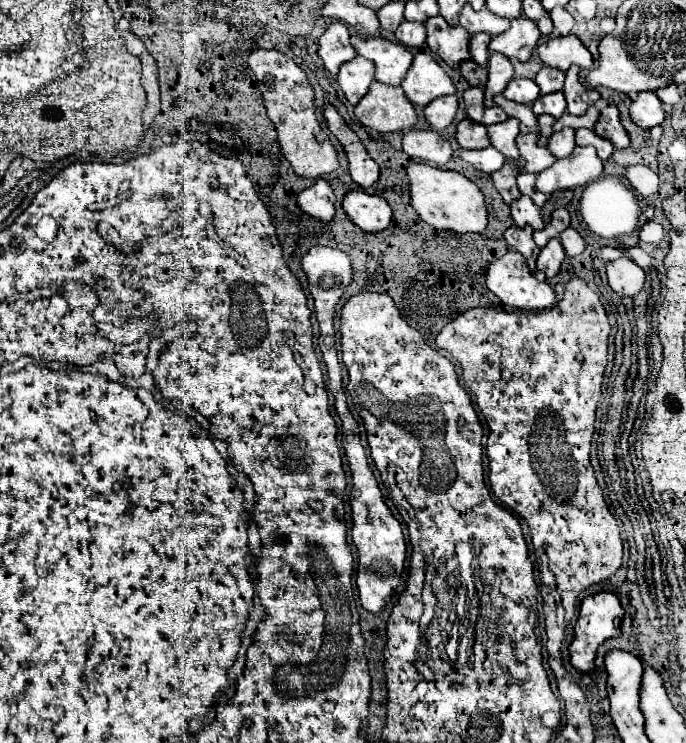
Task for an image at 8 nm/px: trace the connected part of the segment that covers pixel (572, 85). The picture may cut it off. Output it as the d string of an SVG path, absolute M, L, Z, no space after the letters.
M571 66L567 72L565 72L565 98L567 98L567 112L569 114L583 114L587 112L589 106L593 106L601 94L593 88L587 88L579 82L579 72L581 68L579 66Z

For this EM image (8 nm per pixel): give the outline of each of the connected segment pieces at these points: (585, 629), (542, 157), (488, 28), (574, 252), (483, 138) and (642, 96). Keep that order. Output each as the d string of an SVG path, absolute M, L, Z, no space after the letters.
M599 592L595 596L587 596L581 602L581 614L575 624L575 638L569 646L571 664L581 672L593 672L595 670L595 650L599 644L603 644L609 638L621 636L621 620L625 616L625 610L619 602L619 598L613 592Z
M519 134L517 136L517 146L521 152L521 158L525 160L525 166L521 168L521 172L541 172L549 166L555 164L555 156L551 156L551 152L545 146L537 144L539 134Z
M465 4L461 16L459 16L459 24L469 32L469 34L477 34L477 32L487 32L491 36L503 34L509 28L509 20L507 18L499 18L497 14L489 12L489 8L483 8L479 12L475 12L471 8L471 4Z
M567 228L561 232L559 242L563 244L567 256L579 256L585 250L585 240L581 238L581 234L575 228Z
M465 118L457 124L457 142L465 150L481 150L491 144L491 140L487 136L487 126L473 122L469 118Z
M639 92L631 104L631 120L641 128L653 128L665 118L663 104L655 92Z

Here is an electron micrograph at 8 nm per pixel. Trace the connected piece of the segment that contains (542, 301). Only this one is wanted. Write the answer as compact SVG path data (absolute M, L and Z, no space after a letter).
M507 252L505 256L501 256L499 260L495 260L489 270L487 270L487 288L507 306L517 308L517 310L547 310L553 306L555 302L555 290L547 284L547 282L539 282L529 266L527 260L523 260L523 256L519 256L519 252Z

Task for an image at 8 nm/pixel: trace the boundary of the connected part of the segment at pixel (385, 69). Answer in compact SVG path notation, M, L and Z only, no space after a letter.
M351 36L351 44L363 58L375 62L377 82L399 86L411 66L413 54L399 42L391 42L385 38L359 38Z

